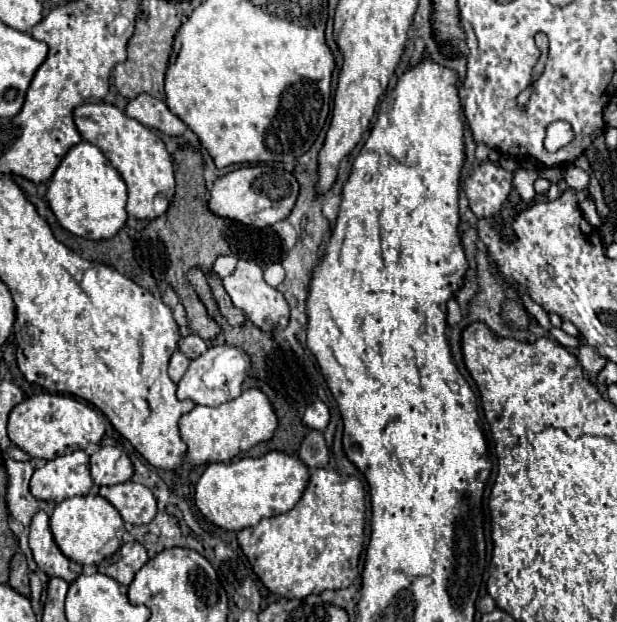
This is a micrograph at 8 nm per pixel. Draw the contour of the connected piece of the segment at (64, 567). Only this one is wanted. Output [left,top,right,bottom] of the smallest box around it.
[30,511,82,583]

